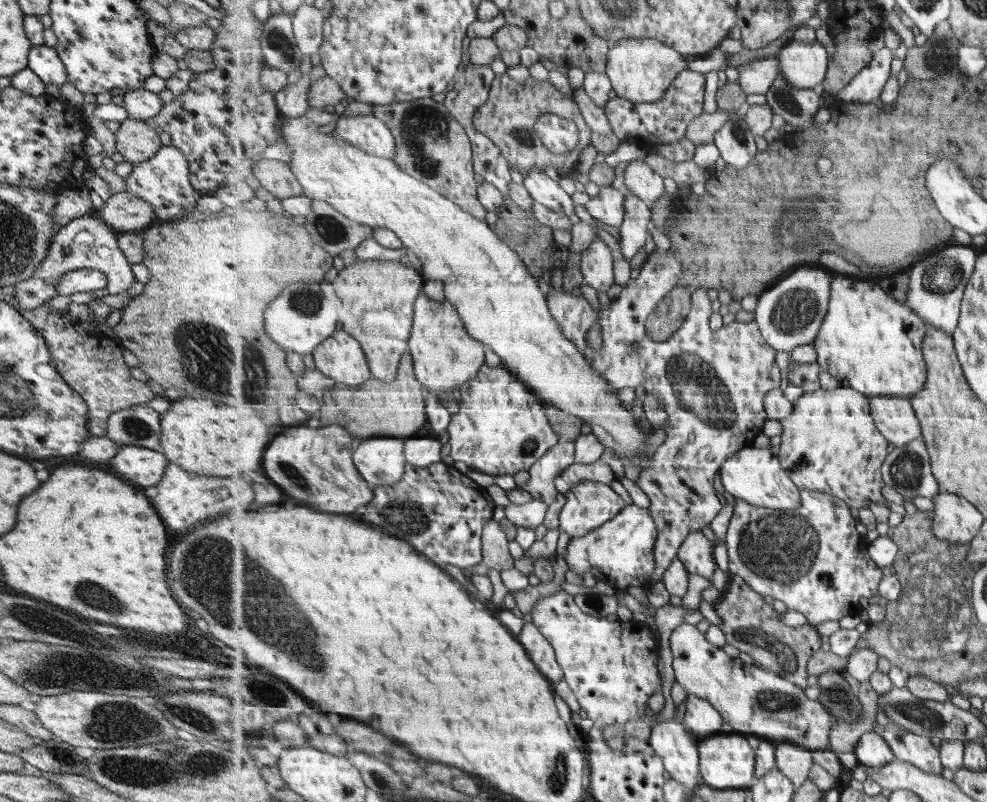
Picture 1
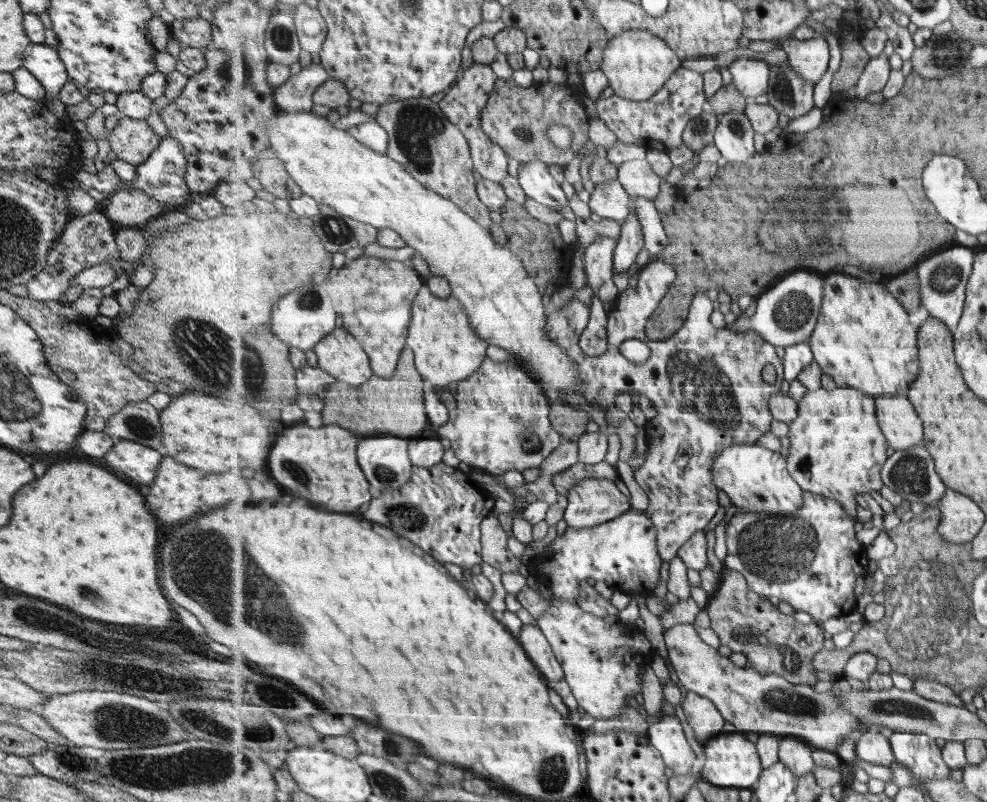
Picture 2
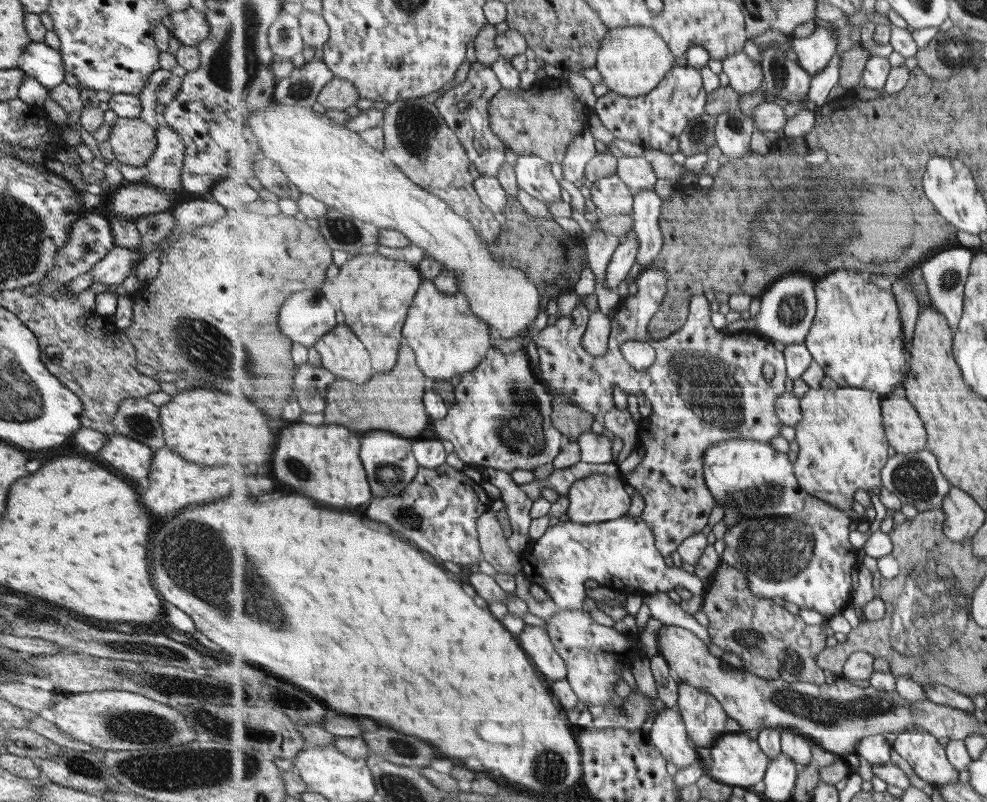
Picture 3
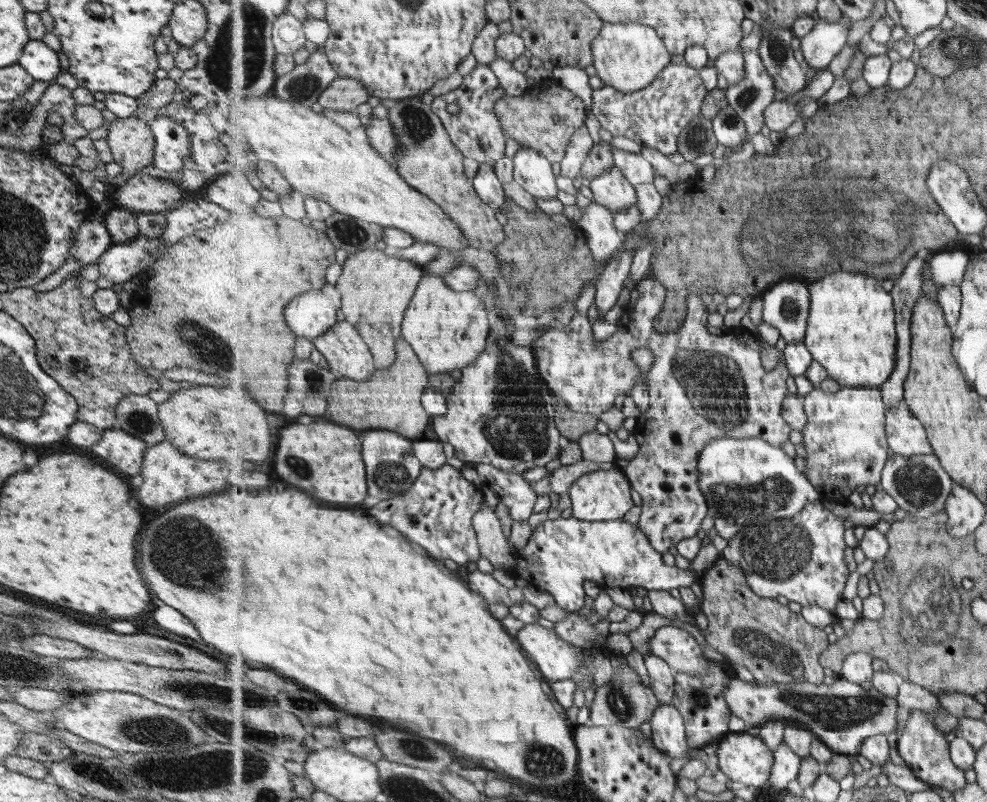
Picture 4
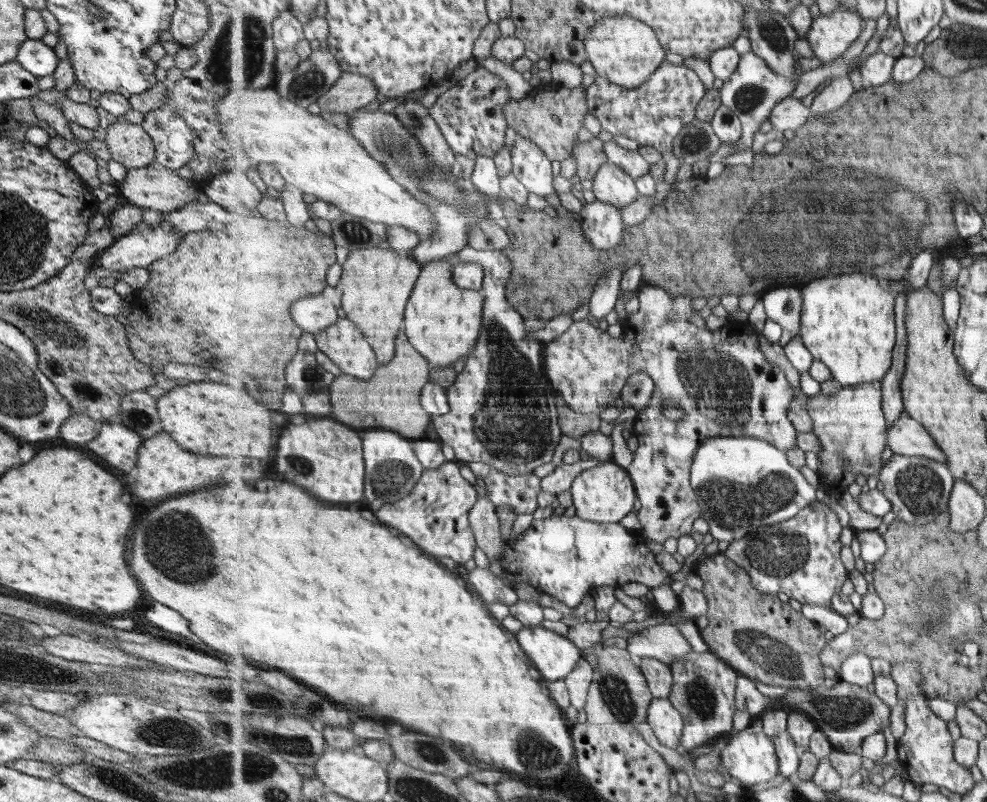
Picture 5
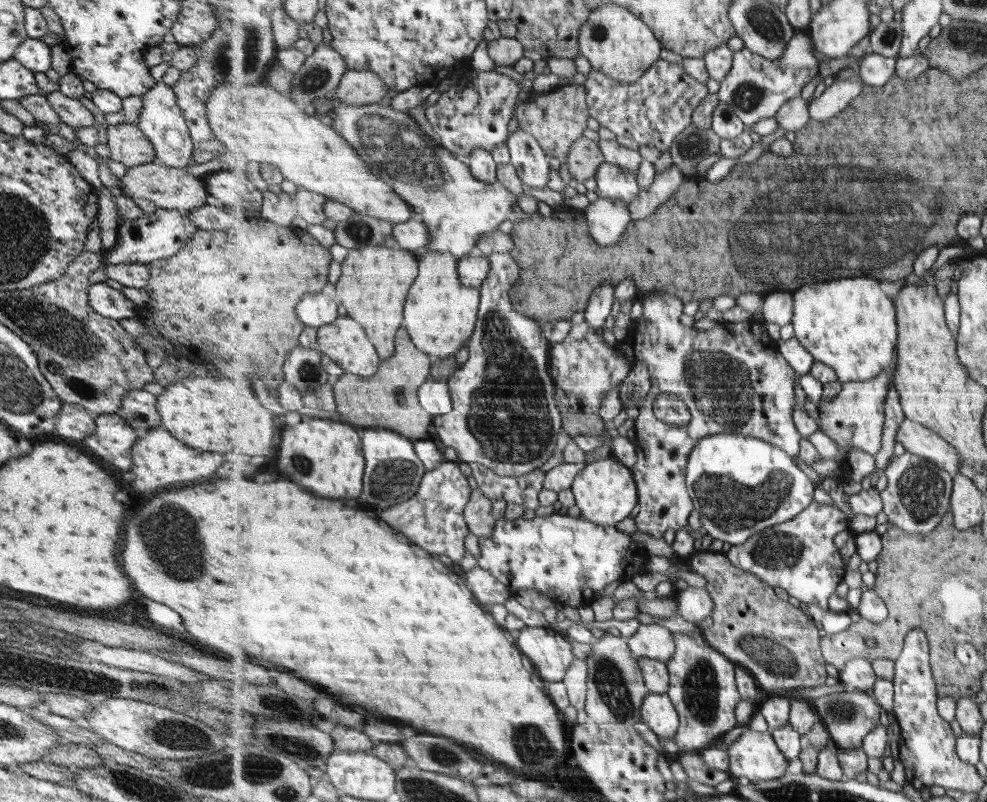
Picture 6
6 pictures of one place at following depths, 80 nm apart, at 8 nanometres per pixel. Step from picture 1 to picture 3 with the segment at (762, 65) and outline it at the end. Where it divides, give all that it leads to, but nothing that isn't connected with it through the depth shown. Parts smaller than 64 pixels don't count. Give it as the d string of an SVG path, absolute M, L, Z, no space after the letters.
M745 52L728 56L722 61L722 70L729 80L729 85L737 93L752 93L757 89L763 89L764 69L750 59Z

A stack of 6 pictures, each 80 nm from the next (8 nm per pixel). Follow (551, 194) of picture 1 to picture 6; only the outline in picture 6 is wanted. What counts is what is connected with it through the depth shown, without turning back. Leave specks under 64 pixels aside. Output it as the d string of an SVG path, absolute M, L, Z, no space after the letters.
M518 130L510 134L507 143L512 163L521 180L529 186L546 189L551 176L551 164L538 138L529 132Z

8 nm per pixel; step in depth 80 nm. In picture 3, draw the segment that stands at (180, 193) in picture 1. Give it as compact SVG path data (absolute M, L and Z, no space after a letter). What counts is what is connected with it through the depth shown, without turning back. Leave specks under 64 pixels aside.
M159 122L155 131L156 145L152 155L143 167L146 174L141 181L156 189L173 193L175 203L179 202L178 192L181 192L180 172L183 167L184 142L170 127Z

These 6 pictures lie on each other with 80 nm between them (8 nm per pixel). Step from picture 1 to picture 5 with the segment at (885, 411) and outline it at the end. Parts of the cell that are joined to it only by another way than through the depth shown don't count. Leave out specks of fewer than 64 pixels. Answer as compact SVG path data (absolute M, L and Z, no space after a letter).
M904 412L888 431L889 452L921 456L947 464L947 455L933 435L909 413Z

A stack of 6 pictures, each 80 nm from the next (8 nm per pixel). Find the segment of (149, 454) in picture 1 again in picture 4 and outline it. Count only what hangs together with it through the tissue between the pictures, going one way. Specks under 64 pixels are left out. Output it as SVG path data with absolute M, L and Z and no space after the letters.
M115 426L101 430L100 439L87 448L87 452L99 456L117 470L133 476L138 474L143 464L146 444Z

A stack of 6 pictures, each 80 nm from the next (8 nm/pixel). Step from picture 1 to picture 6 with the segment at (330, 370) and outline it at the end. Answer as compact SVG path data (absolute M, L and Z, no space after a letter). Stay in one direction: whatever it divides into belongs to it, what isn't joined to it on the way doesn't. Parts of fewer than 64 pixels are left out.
M349 315L318 330L318 347L347 373L372 377L382 364L365 328Z

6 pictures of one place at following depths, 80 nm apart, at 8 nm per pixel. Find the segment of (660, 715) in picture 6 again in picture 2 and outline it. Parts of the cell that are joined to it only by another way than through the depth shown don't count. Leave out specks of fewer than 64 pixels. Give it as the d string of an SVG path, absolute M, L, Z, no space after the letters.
M671 712L652 724L647 732L651 742L661 751L668 768L675 775L691 774L697 762L697 754L687 742L681 720Z

